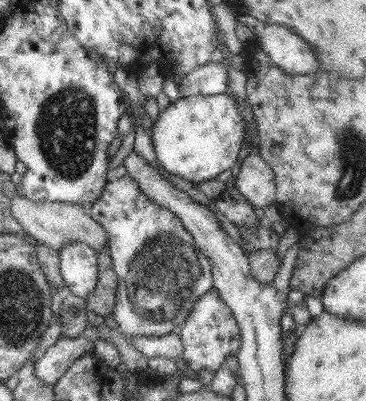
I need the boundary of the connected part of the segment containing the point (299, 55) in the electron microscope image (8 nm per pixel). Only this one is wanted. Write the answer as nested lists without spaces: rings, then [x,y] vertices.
[[[264,23],[257,36],[259,47],[281,71],[303,77],[320,69],[313,47],[289,27]]]

